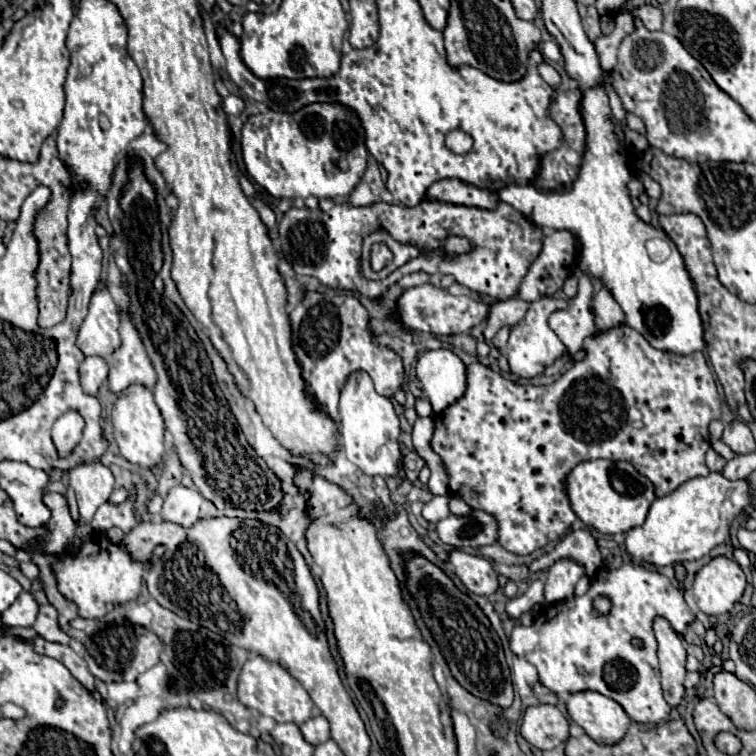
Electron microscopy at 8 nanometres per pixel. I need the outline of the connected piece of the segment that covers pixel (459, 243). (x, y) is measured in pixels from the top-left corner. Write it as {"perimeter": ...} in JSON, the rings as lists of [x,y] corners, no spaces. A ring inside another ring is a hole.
{"perimeter":[[[447,238],[445,240],[445,244],[443,244],[443,250],[447,252],[447,254],[451,254],[451,256],[457,256],[457,254],[463,254],[463,252],[469,252],[473,246],[469,244],[469,240],[465,240],[465,238]]]}

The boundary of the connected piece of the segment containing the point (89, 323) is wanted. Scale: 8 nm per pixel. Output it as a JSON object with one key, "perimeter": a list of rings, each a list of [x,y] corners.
{"perimeter":[[[95,290],[89,300],[89,312],[83,320],[77,346],[85,356],[109,356],[119,348],[119,310],[109,290]]]}

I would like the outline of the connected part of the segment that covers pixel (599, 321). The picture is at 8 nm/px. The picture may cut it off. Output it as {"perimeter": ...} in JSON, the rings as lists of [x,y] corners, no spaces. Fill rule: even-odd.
{"perimeter":[[[605,288],[605,292],[595,294],[595,304],[593,304],[593,314],[595,314],[595,324],[597,332],[605,332],[607,328],[619,326],[625,322],[625,314],[611,296],[611,292]]]}

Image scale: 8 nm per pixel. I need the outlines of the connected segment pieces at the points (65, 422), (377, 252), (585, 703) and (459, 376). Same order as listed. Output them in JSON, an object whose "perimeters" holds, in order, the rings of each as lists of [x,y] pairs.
{"perimeters":[[[[67,412],[63,414],[55,424],[53,424],[53,442],[59,448],[61,456],[67,456],[77,442],[81,440],[81,432],[83,432],[83,418],[77,412]]],[[[375,244],[373,252],[371,252],[371,268],[375,268],[375,272],[377,272],[379,268],[383,268],[389,262],[391,262],[389,248],[383,248],[383,244]]],[[[593,690],[569,694],[567,712],[599,744],[619,742],[631,724],[615,700]]],[[[427,350],[417,360],[417,378],[429,398],[435,414],[459,400],[467,386],[467,370],[463,360],[447,350]]]]}

